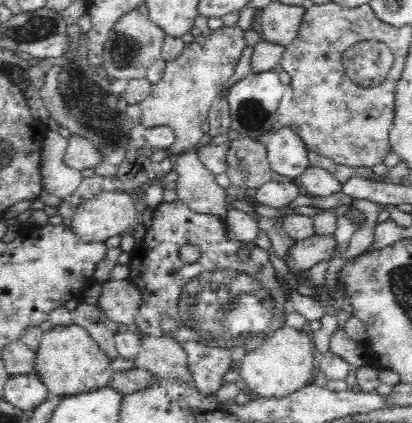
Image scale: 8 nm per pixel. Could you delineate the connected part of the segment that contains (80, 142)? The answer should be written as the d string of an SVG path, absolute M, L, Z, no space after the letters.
M71 134L64 155L66 166L81 171L84 168L98 166L100 160L102 160L102 153L94 141L78 134Z

